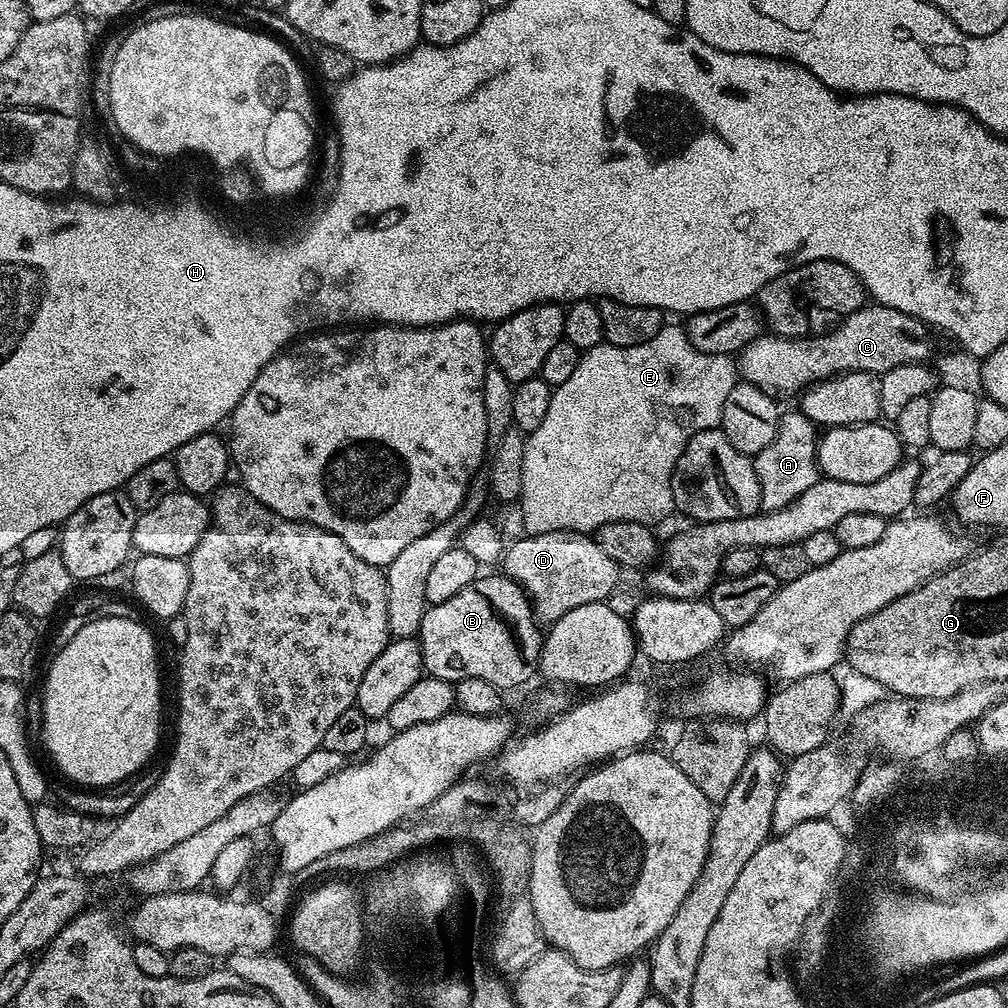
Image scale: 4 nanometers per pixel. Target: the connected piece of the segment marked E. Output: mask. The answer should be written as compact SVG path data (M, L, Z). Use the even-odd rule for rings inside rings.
M665 326L650 338L650 342L642 342L642 346L626 346L619 348L607 342L587 349L581 355L580 361L574 369L574 374L562 385L553 387L550 406L546 409L546 418L538 430L527 433L525 439L525 453L522 461L522 486L518 506L520 516L524 519L525 533L537 536L547 532L582 532L595 533L603 524L629 520L639 524L656 526L659 520L667 518L674 512L672 503L672 475L676 469L678 458L682 458L682 450L686 450L686 442L694 438L702 430L720 428L722 406L726 406L726 398L730 390L738 382L738 364L732 356L715 356L706 354L695 348L684 333L683 327Z

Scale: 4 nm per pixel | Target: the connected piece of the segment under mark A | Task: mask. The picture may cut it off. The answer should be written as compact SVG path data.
M785 411L778 422L778 434L774 434L774 442L766 446L754 457L756 477L760 483L760 506L763 511L773 512L798 498L802 490L810 490L814 482L821 479L820 467L816 464L816 445L818 428L803 412Z

